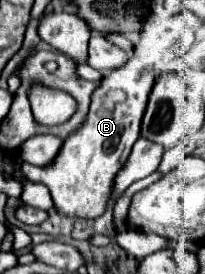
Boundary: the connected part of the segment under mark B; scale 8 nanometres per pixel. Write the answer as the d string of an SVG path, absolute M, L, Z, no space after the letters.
M148 24L138 34L138 42L134 44L132 56L128 62L112 72L106 72L96 90L92 92L90 110L80 130L74 130L62 144L60 154L48 166L32 166L22 164L22 174L32 182L42 182L48 186L56 210L66 216L76 218L98 218L106 202L112 194L112 182L116 172L124 166L132 144L140 136L140 122L148 104L148 96L156 78L168 72L180 72L184 62L180 58L172 58L168 54L160 54L162 42L172 42L176 38L174 30L166 24Z

